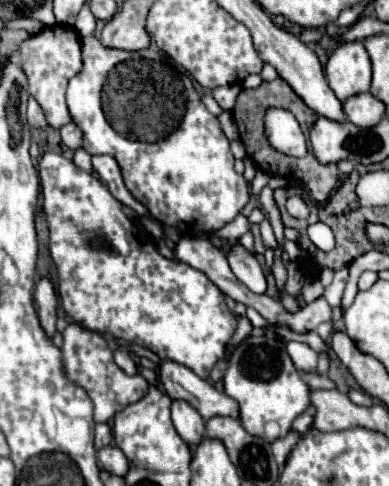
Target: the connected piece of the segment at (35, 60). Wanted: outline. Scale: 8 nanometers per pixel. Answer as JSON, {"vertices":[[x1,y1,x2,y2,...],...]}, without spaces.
{"vertices":[[61,24,43,28,41,32,23,40,23,44,19,48,19,62,21,62,21,66,29,78,29,94,43,108,47,122,53,128,61,128,61,126,73,122,69,108,67,108,67,102,65,102,65,90,67,90,69,80,75,74,79,74,83,68,79,34,73,28,61,26]]}

